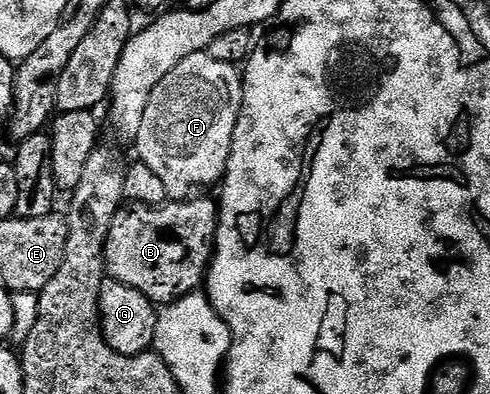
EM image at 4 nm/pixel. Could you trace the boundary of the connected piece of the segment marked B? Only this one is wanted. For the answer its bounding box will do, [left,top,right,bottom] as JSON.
[106,198,220,305]

